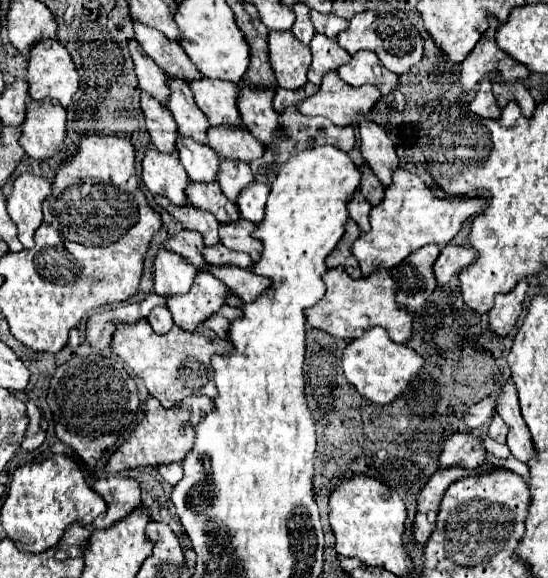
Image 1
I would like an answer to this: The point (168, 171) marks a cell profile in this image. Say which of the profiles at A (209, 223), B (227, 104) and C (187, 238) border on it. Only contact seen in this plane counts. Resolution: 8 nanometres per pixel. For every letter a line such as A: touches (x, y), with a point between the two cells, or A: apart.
A: touches (170, 200)
B: apart
C: apart

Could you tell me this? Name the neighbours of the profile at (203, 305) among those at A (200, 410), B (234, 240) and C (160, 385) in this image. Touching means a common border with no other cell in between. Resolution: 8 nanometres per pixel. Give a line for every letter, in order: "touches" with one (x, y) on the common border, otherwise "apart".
A: apart
B: apart
C: touches (187, 329)

